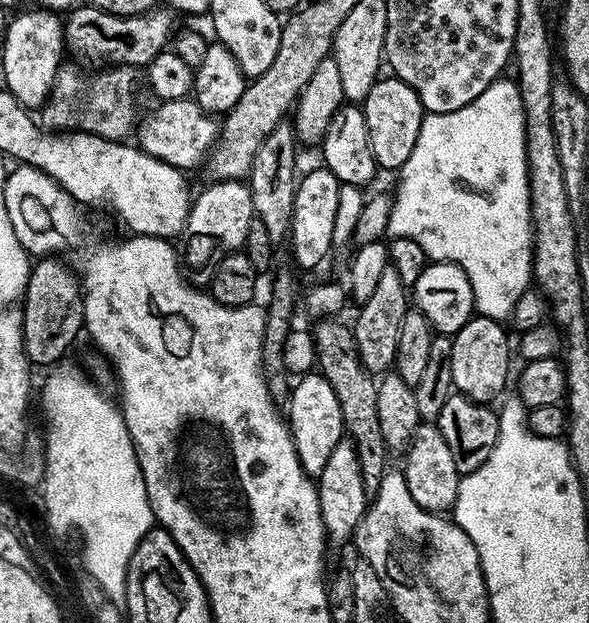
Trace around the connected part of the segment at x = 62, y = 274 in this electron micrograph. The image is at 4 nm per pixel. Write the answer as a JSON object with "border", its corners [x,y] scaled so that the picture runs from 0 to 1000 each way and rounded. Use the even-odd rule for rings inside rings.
{"border":[[[75,411],[66,416],[68,421],[53,429],[51,438],[48,441],[48,461],[41,464],[41,475],[37,480],[37,502],[41,507],[41,563],[44,565],[44,571],[48,573],[49,583],[56,589],[61,587],[81,587],[87,589],[90,584],[87,581],[95,581],[100,578],[102,573],[107,571],[109,567],[114,565],[115,560],[122,555],[122,547],[129,543],[129,535],[138,535],[139,525],[143,522],[143,474],[139,470],[139,459],[138,454],[132,451],[131,441],[129,446],[122,441],[122,433],[119,429],[114,427],[112,422],[102,421],[109,419],[104,417],[100,413],[95,411]]]}

